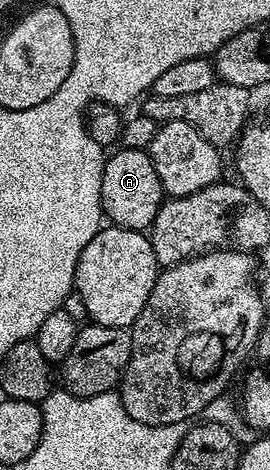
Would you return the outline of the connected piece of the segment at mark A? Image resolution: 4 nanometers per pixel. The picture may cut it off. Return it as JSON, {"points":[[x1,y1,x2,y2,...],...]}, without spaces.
{"points":[[116,148,112,157,103,163,101,175,101,199,106,220,111,225,120,225,123,229,150,230,157,211,162,207,165,194,157,167,146,149]]}

